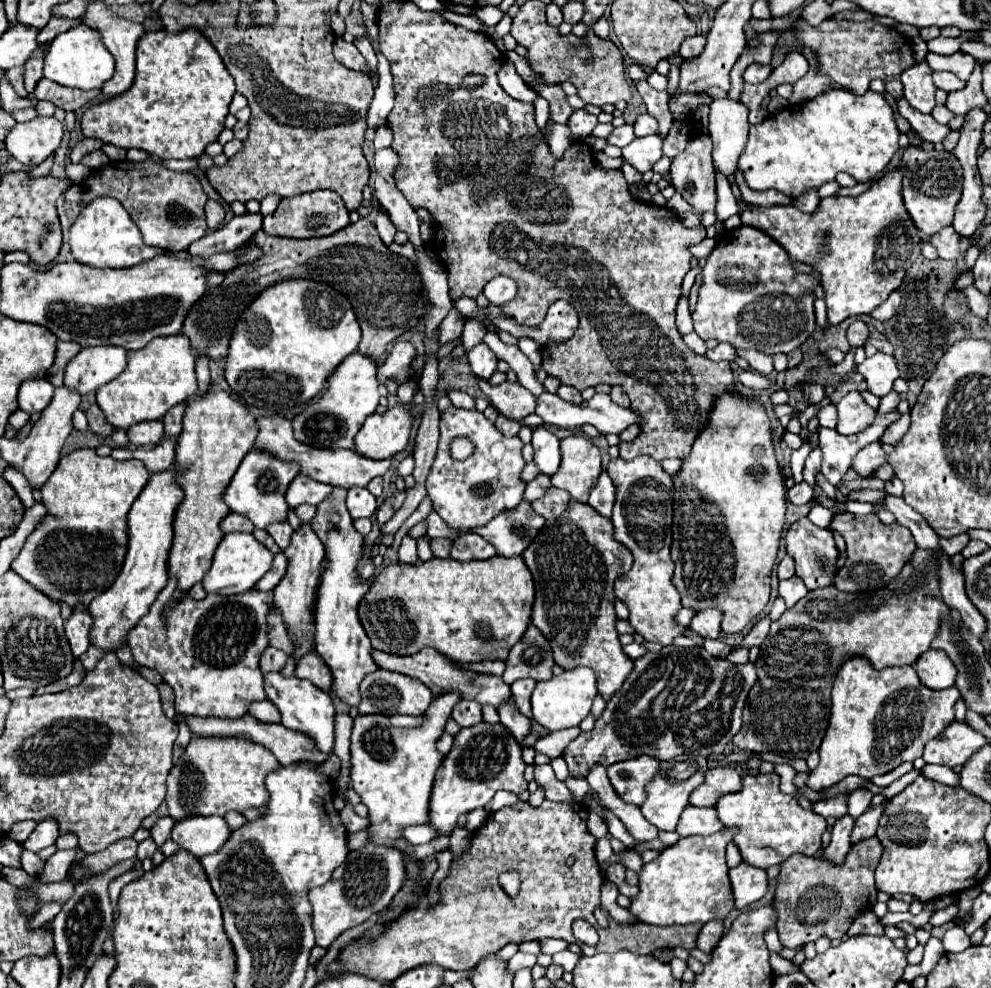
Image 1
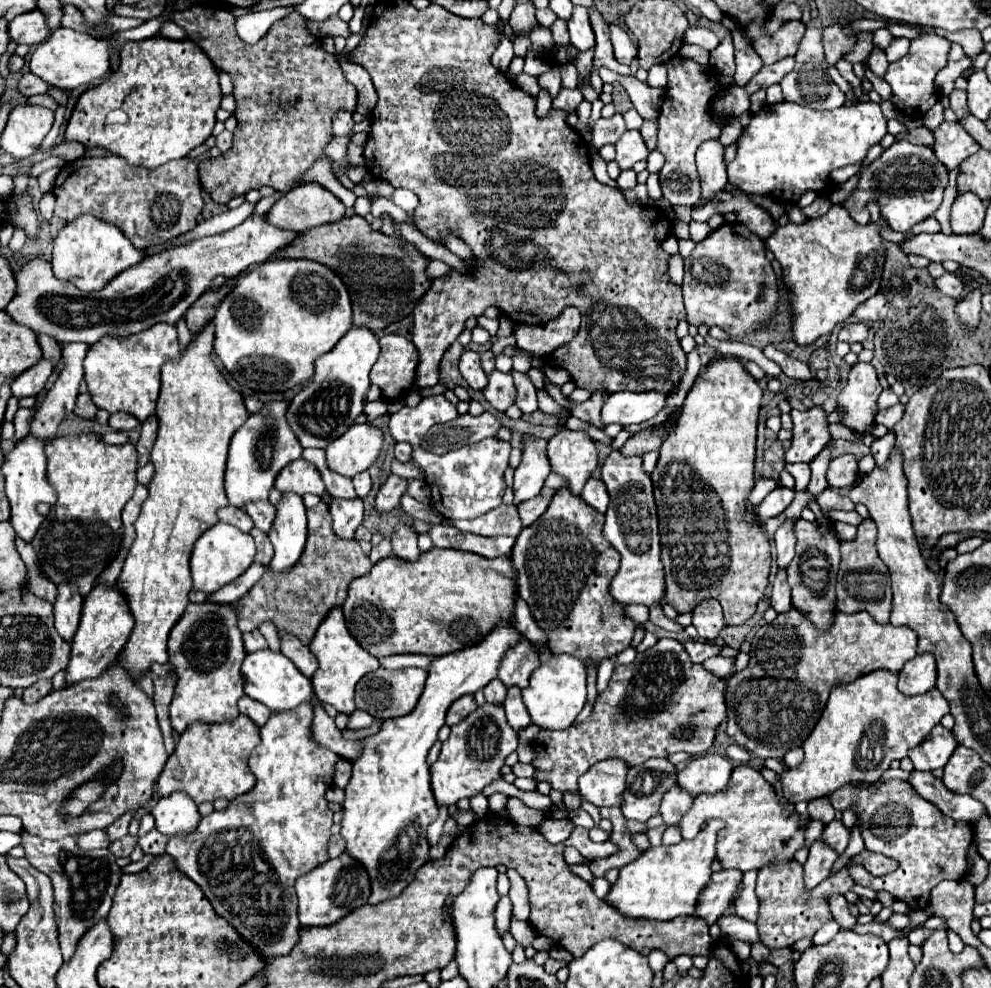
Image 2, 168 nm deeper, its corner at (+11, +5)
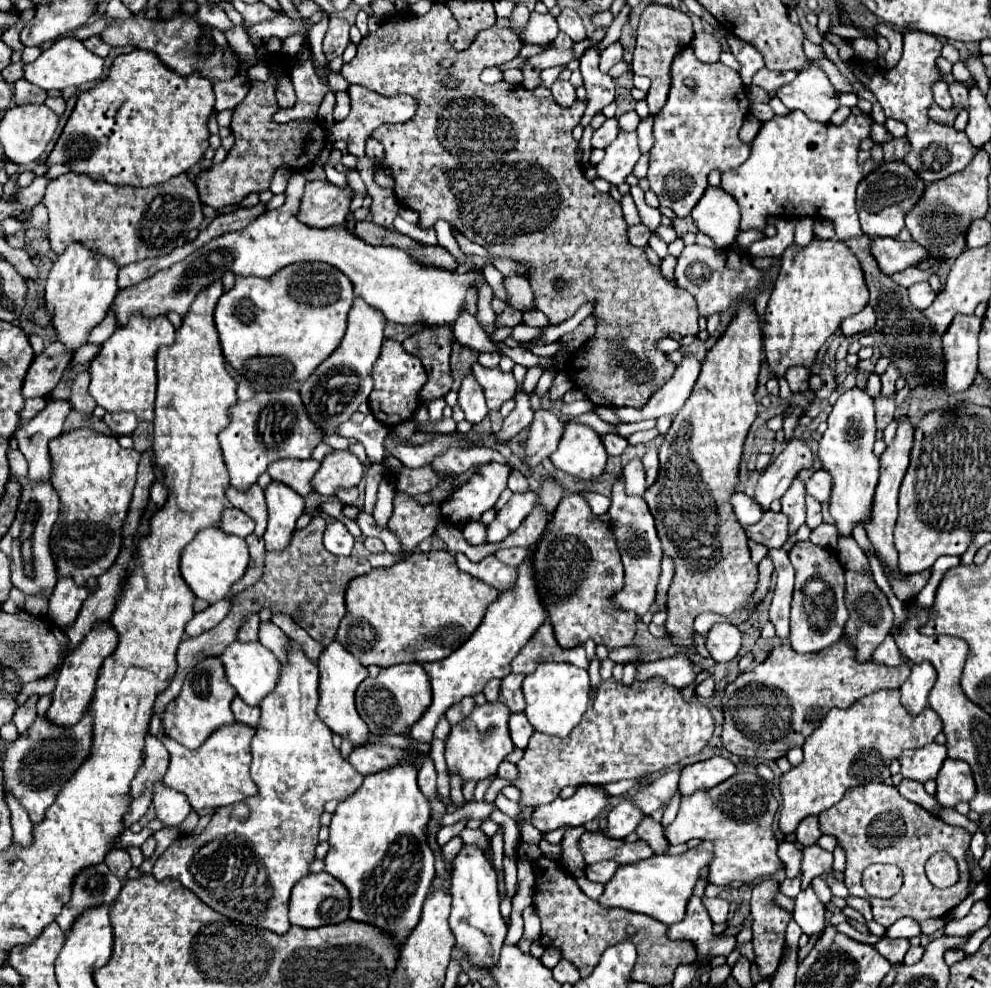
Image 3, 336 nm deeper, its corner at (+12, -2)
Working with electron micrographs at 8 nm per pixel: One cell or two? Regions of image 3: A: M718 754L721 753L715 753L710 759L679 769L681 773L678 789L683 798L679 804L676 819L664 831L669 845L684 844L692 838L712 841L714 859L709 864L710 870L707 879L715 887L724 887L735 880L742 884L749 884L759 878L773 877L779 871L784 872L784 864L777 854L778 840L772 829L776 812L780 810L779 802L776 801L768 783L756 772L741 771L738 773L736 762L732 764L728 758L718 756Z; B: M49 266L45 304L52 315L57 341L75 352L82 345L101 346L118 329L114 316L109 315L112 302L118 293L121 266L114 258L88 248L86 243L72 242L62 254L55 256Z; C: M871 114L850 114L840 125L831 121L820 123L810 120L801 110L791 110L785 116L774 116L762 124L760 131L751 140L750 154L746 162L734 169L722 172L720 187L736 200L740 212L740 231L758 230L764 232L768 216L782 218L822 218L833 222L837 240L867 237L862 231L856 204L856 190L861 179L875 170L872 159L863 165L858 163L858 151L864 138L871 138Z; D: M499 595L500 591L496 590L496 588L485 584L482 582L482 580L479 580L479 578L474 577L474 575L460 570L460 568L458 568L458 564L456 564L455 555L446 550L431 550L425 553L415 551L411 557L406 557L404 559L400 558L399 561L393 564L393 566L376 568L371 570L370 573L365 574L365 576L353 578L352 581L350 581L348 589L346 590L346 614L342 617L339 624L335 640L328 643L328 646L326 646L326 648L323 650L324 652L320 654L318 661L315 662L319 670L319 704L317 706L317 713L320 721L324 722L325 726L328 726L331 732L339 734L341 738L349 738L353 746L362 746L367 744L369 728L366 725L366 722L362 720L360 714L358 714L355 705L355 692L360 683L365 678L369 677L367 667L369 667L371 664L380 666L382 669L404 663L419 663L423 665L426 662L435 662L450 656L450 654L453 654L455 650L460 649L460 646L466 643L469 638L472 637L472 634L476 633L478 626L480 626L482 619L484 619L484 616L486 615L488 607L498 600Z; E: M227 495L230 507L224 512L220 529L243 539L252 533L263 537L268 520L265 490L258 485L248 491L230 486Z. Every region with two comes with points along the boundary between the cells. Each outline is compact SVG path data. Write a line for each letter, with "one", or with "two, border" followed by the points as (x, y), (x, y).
A: two, border (737, 773), (710, 788), (698, 789), (694, 793), (683, 796)
B: two, border (109, 315), (87, 334), (84, 339), (85, 344)
C: one
D: two, border (335, 639), (363, 665), (367, 666)
E: two, border (230, 506), (241, 509), (251, 519), (254, 523), (254, 532)

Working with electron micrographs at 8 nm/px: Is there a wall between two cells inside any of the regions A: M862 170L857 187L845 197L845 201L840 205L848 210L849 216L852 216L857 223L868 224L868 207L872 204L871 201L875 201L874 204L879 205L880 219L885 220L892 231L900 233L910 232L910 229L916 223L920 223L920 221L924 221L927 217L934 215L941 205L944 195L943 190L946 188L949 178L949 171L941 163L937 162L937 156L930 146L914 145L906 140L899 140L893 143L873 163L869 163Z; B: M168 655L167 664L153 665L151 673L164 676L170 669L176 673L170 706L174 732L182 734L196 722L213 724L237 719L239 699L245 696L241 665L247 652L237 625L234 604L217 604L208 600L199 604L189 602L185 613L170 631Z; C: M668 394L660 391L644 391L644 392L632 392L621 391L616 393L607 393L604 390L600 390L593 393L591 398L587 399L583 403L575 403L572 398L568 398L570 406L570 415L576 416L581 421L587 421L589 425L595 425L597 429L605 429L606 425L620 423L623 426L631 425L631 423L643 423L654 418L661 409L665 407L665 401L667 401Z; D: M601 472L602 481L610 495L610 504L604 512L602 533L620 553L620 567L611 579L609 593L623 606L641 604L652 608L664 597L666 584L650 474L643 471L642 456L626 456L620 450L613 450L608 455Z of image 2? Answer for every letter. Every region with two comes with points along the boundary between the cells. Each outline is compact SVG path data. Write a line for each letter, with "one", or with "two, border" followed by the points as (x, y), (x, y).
A: one
B: one
C: two, border (610, 394), (599, 411), (601, 421), (605, 425)
D: one

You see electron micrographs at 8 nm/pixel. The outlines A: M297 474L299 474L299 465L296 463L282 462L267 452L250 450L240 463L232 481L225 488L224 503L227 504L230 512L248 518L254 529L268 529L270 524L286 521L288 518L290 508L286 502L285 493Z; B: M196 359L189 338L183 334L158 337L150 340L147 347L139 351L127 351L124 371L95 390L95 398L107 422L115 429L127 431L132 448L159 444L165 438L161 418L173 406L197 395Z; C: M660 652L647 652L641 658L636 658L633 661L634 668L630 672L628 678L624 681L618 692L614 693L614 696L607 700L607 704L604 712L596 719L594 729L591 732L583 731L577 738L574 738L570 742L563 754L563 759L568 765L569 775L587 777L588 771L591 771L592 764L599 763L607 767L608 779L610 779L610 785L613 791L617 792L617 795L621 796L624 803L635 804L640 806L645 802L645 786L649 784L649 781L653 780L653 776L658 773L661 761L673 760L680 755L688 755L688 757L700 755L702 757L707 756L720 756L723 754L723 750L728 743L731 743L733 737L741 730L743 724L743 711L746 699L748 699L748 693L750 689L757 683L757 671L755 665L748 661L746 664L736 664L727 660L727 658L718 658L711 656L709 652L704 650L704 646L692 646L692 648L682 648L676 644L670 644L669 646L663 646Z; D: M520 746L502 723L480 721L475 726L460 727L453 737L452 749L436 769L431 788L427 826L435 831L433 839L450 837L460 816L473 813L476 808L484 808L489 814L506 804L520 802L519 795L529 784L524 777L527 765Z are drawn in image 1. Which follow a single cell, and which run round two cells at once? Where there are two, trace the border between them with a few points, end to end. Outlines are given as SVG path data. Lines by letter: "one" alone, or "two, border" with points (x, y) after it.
A: one
B: two, border (160, 420), (142, 421), (134, 424), (127, 431)
C: two, border (661, 760), (652, 755), (642, 754), (615, 761), (607, 767)
D: two, border (518, 795), (510, 791), (499, 790), (484, 807)

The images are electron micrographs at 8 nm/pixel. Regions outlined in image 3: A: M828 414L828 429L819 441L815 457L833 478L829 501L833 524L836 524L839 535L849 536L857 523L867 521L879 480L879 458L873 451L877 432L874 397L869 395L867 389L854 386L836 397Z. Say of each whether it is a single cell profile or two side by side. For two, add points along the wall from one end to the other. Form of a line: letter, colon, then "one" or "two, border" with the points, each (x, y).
A: one

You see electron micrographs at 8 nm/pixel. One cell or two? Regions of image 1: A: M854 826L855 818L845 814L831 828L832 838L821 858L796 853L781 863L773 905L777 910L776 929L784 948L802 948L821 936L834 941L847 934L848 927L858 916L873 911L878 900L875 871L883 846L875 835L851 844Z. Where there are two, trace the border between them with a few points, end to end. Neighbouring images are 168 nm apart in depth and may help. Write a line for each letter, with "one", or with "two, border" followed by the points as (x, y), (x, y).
A: two, border (853, 844), (841, 863), (834, 863), (830, 859), (822, 857)

